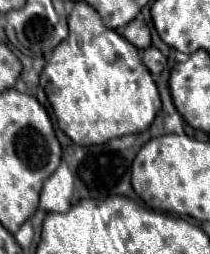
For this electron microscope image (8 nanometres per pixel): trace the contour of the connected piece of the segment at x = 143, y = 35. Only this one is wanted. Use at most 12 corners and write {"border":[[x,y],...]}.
{"border":[[134,19],[122,33],[138,49],[150,47],[150,29]]}

